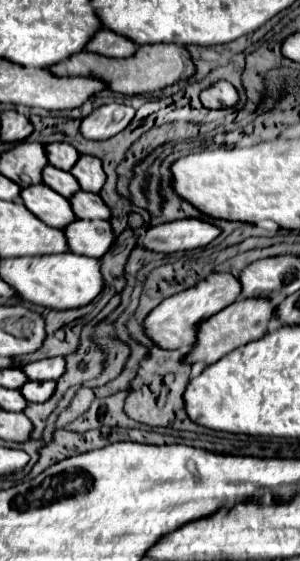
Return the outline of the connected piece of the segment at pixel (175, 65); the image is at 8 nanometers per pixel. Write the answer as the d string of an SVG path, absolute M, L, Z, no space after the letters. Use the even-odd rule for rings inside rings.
M156 43L156 45L142 45L136 55L126 59L114 59L104 55L94 55L90 51L82 51L78 55L72 55L72 59L58 63L52 67L54 75L84 75L84 77L98 77L108 83L112 91L124 93L124 95L140 95L140 93L152 93L158 89L164 89L168 85L174 85L180 79L190 79L196 73L192 55L186 47L176 43Z

